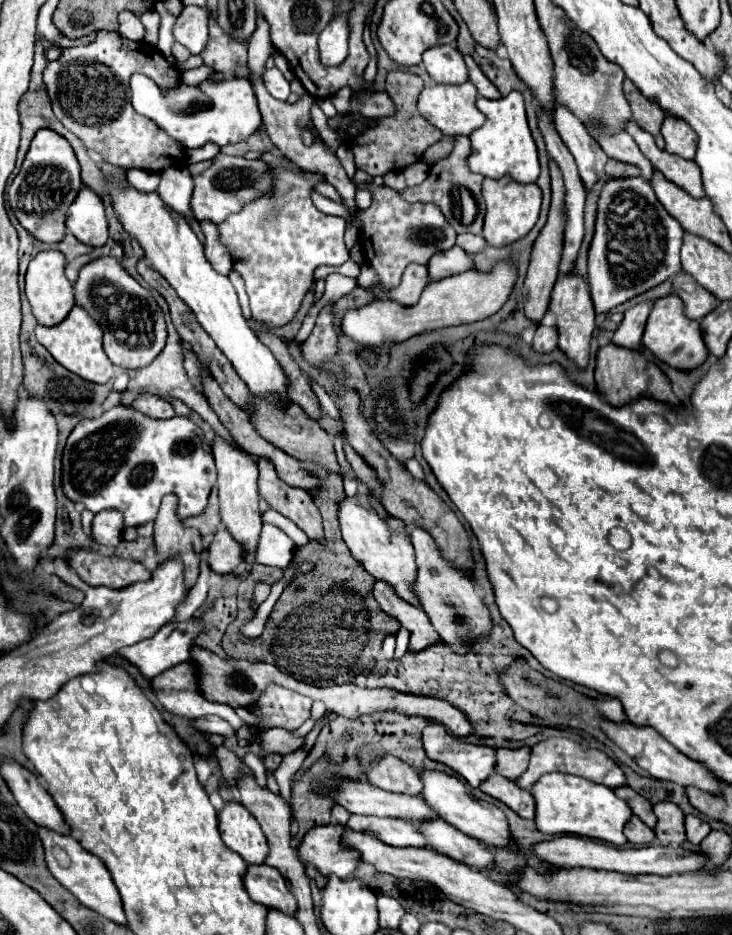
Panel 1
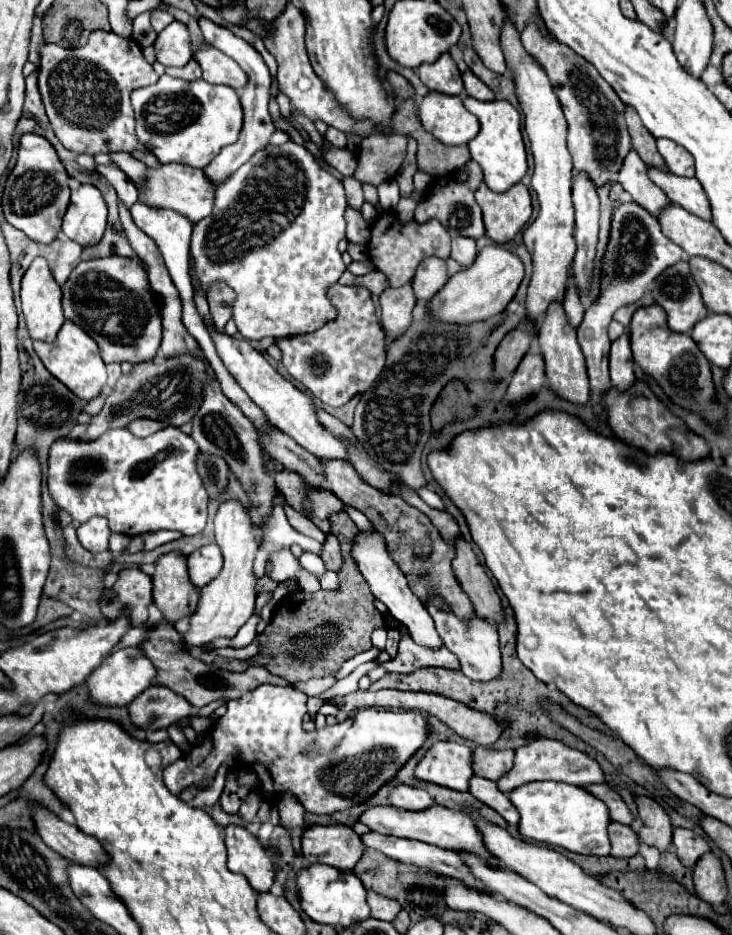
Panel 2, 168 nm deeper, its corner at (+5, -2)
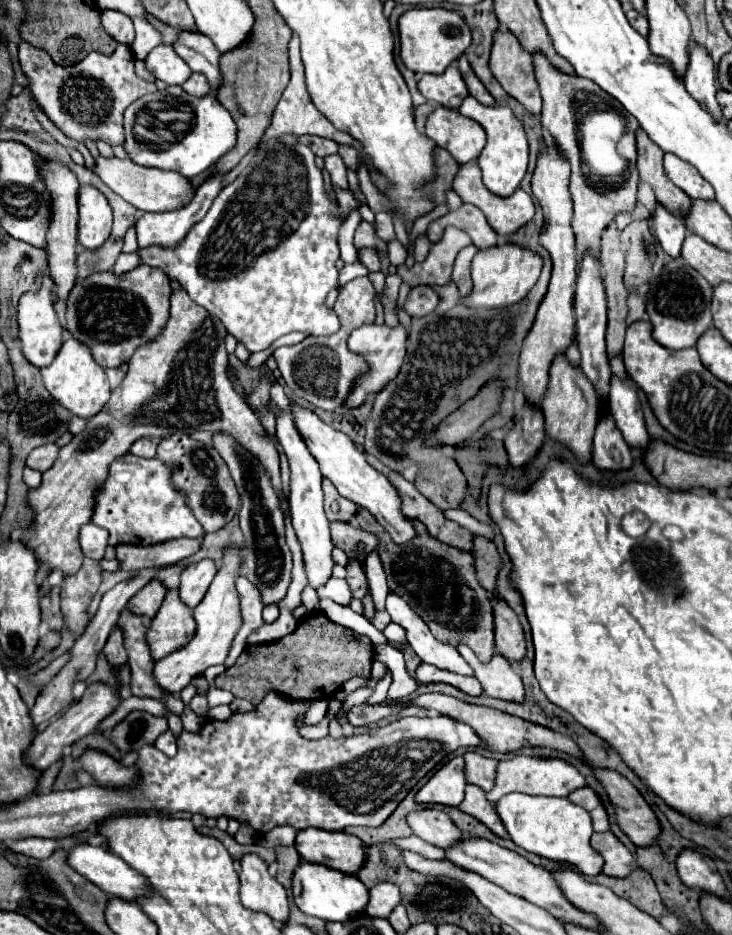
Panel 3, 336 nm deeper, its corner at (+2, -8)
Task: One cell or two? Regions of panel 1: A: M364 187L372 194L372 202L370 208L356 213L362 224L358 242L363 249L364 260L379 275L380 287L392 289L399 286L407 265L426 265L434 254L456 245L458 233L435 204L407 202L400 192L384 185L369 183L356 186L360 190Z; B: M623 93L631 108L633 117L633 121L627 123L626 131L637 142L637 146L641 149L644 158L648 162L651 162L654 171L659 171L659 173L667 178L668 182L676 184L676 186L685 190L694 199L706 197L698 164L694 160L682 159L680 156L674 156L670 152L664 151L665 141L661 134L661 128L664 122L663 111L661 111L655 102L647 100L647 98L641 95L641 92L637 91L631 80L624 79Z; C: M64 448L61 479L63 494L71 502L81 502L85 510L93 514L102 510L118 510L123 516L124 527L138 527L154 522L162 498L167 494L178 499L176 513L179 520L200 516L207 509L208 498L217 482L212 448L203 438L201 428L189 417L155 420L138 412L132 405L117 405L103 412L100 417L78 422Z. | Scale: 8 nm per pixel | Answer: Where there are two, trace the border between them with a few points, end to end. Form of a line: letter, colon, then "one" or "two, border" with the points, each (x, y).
A: one
B: two, border (633, 121), (646, 131), (663, 150)
C: one

